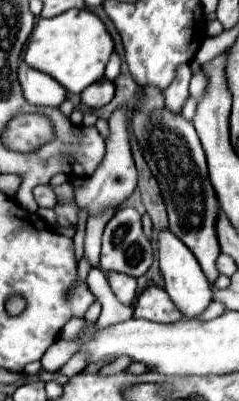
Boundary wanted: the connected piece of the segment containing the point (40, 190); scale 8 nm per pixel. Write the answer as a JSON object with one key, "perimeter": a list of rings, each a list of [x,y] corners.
{"perimeter":[[[40,185],[40,187],[36,187],[34,189],[34,199],[36,199],[36,203],[40,205],[40,207],[54,207],[56,205],[56,195],[54,195],[54,191],[52,191],[52,187],[48,187],[48,185]]]}

